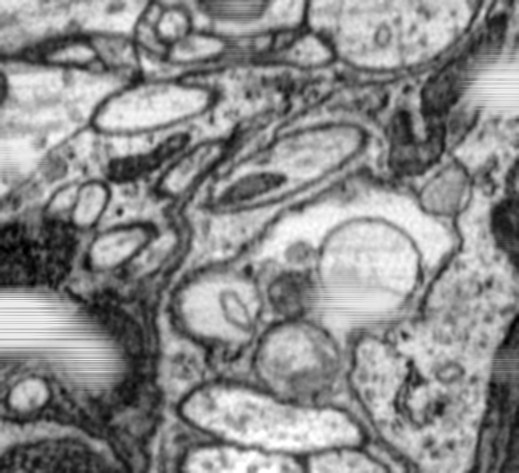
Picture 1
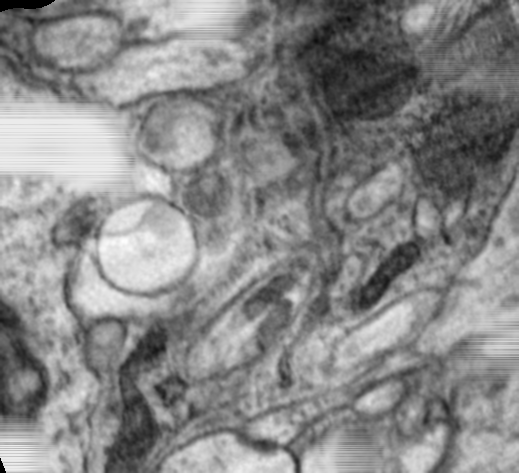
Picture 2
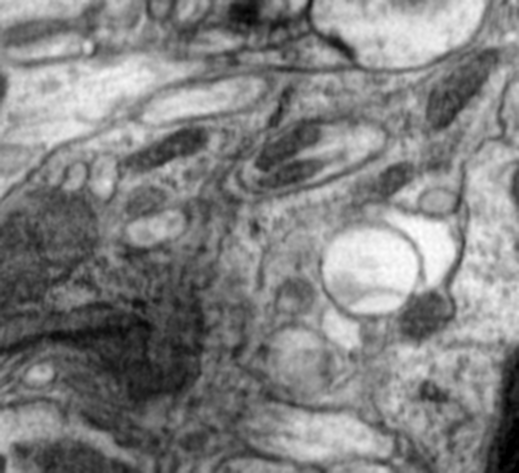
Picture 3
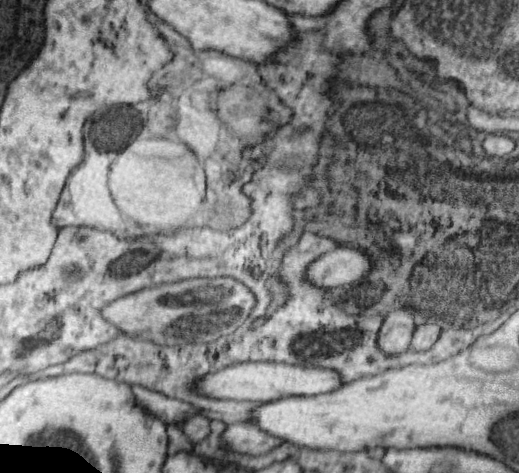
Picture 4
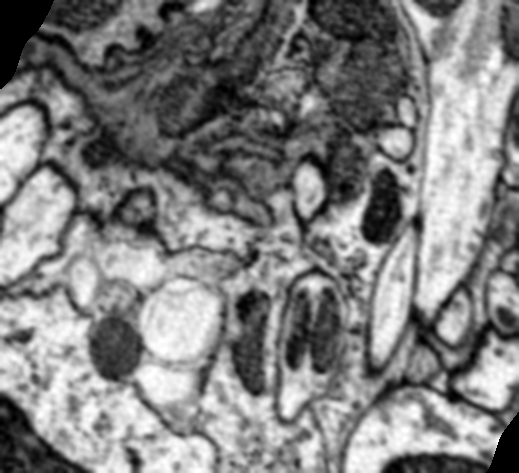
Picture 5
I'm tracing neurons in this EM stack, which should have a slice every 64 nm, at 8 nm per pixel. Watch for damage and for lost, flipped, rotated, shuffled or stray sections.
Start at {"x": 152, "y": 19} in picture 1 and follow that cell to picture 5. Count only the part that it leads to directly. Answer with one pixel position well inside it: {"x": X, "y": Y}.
{"x": 509, "y": 264}

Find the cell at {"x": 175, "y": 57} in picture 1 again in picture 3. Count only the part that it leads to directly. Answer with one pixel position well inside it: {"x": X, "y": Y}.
{"x": 211, "y": 40}

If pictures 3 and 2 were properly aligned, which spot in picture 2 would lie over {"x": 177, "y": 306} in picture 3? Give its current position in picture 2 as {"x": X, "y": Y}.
{"x": 311, "y": 142}

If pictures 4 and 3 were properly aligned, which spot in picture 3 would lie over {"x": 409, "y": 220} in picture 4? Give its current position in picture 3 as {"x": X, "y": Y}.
{"x": 116, "y": 280}

